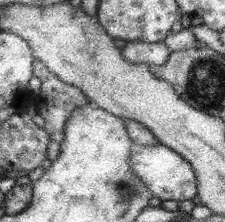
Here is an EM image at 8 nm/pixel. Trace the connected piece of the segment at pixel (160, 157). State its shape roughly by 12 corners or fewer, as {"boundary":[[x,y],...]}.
{"boundary":[[158,143],[134,146],[132,173],[160,201],[192,199],[191,163]]}

